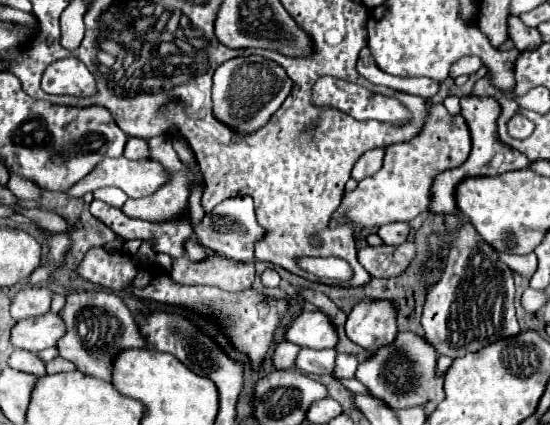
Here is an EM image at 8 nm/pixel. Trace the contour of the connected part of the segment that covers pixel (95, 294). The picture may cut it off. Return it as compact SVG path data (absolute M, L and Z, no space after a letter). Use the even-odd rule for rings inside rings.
M84 291L72 293L66 297L66 305L60 311L60 317L66 325L64 337L58 341L58 353L62 359L68 359L84 375L110 381L110 363L116 353L132 347L144 347L146 341L136 329L134 315L124 305L124 301L110 291Z

